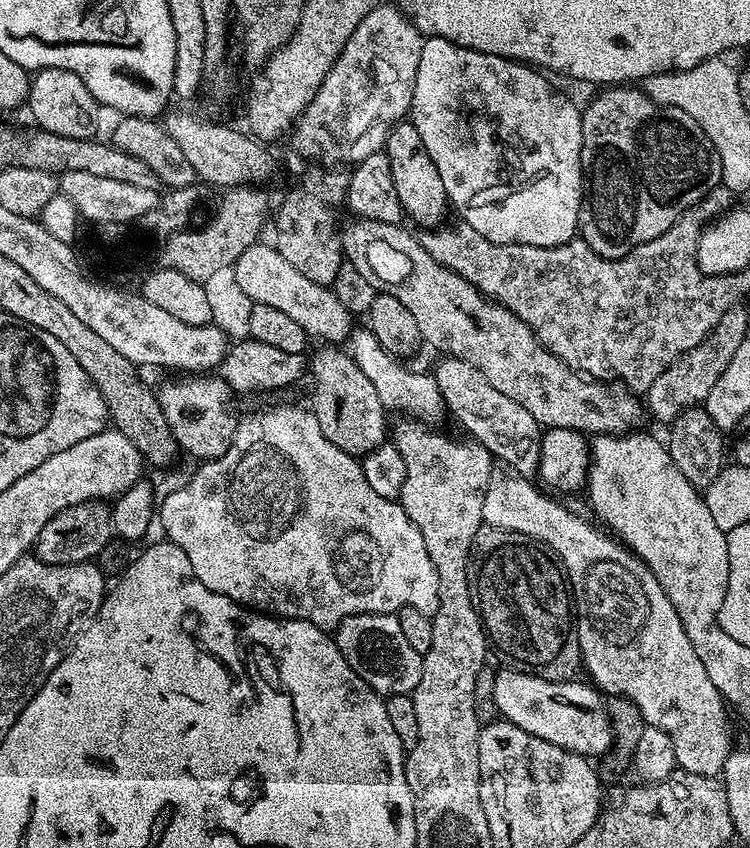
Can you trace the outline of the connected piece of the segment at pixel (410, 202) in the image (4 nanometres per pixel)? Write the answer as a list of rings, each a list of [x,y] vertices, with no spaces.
[[[411,119],[401,120],[388,131],[382,151],[389,158],[393,184],[402,212],[426,230],[439,227],[445,221],[443,218],[450,206],[448,195],[442,178],[439,177],[438,168],[434,160],[426,154],[426,145]]]

